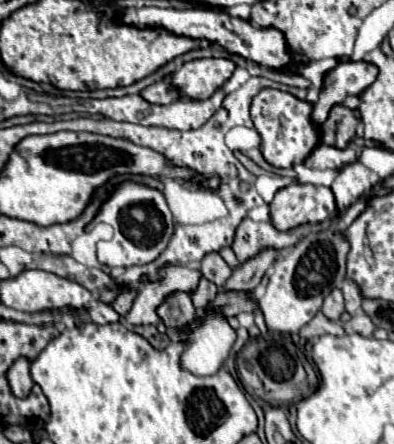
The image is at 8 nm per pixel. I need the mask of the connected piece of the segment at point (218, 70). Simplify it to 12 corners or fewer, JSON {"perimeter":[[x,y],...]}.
{"perimeter":[[227,58],[191,60],[173,74],[181,96],[205,100],[231,78]]}

